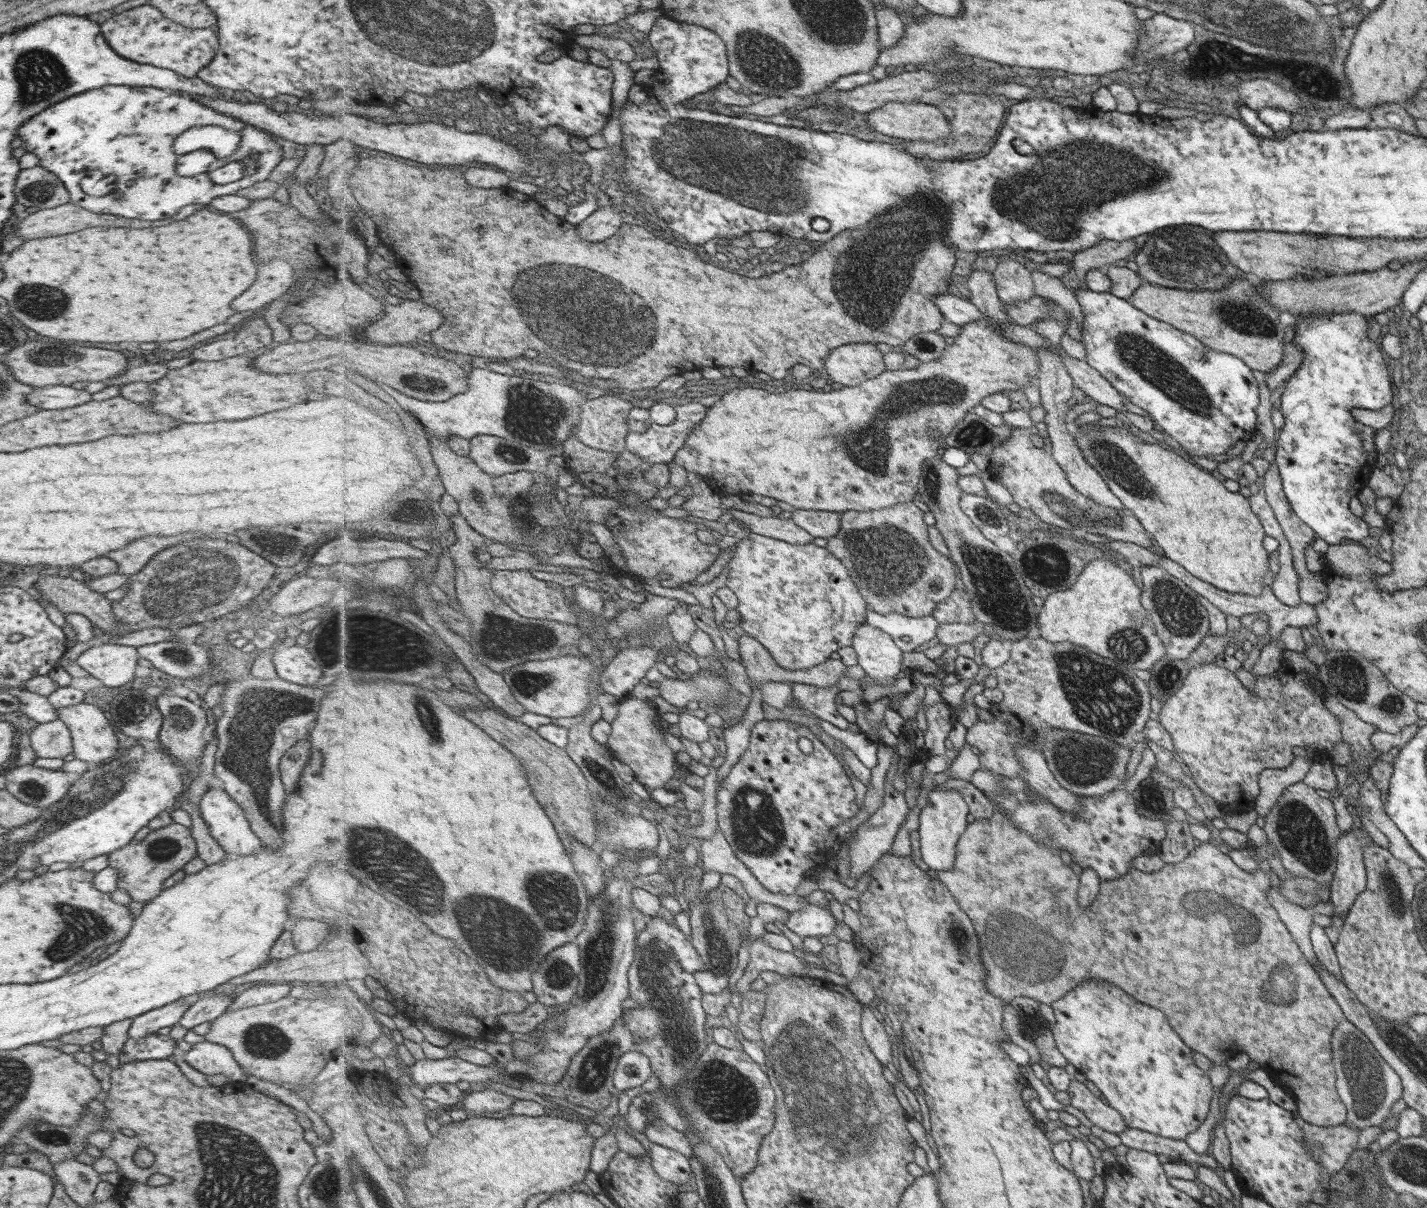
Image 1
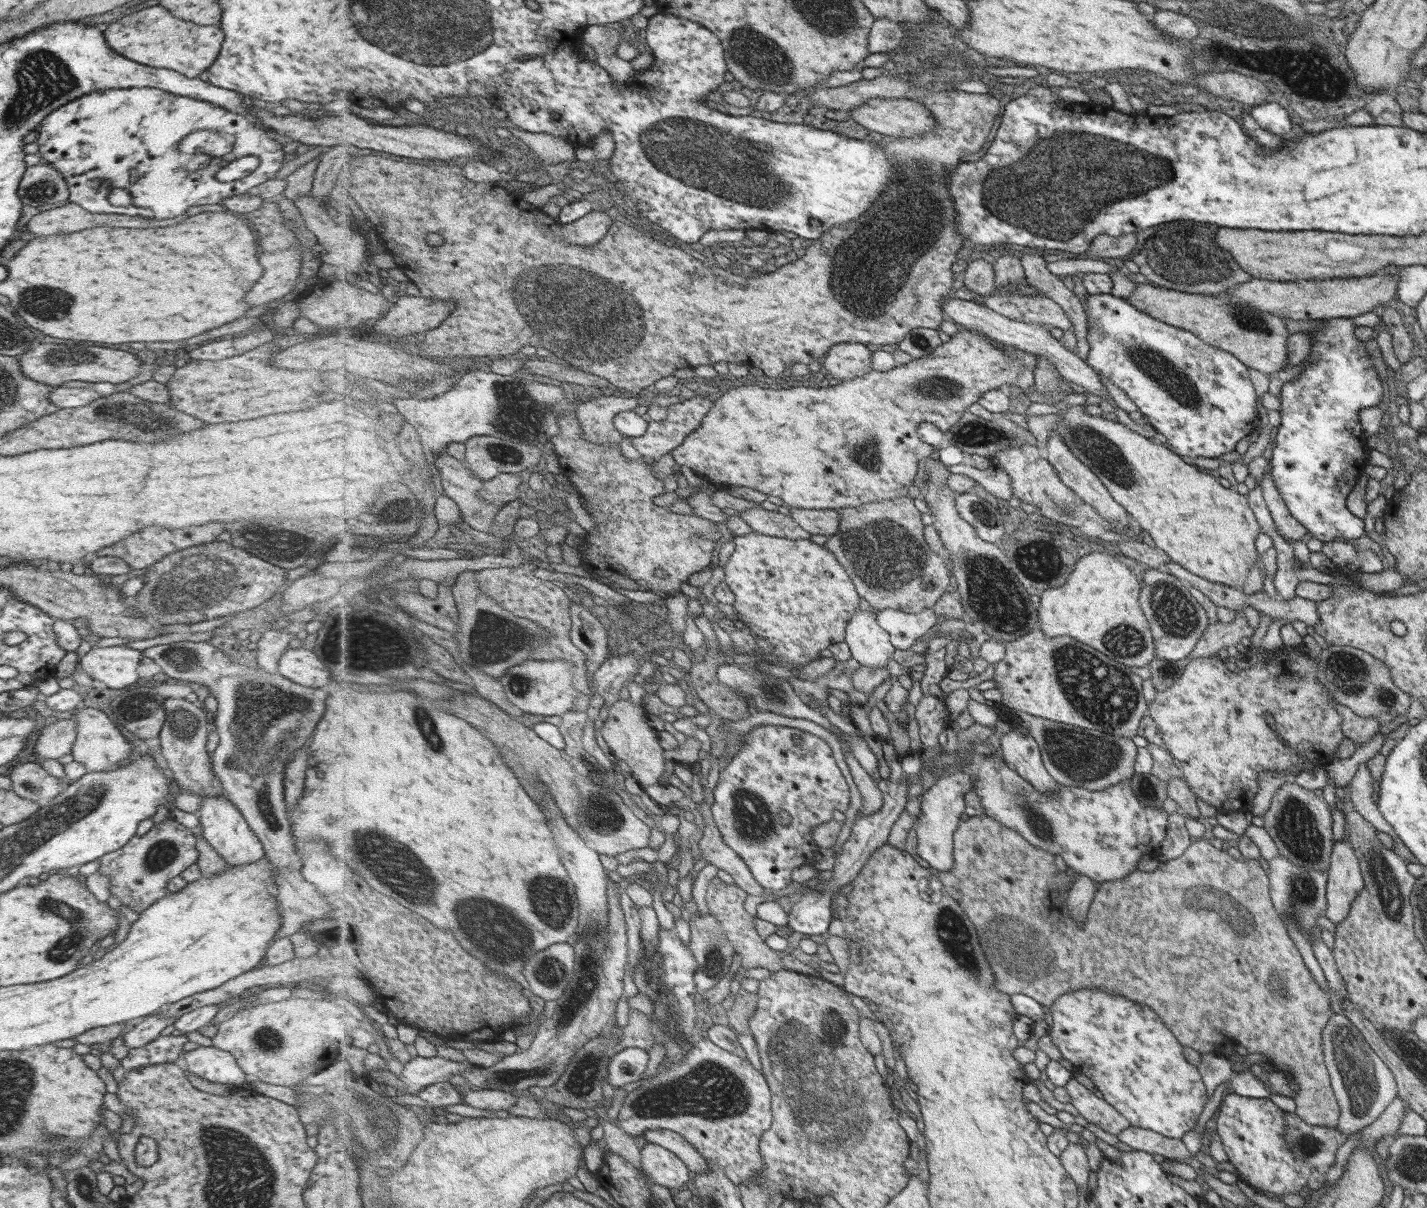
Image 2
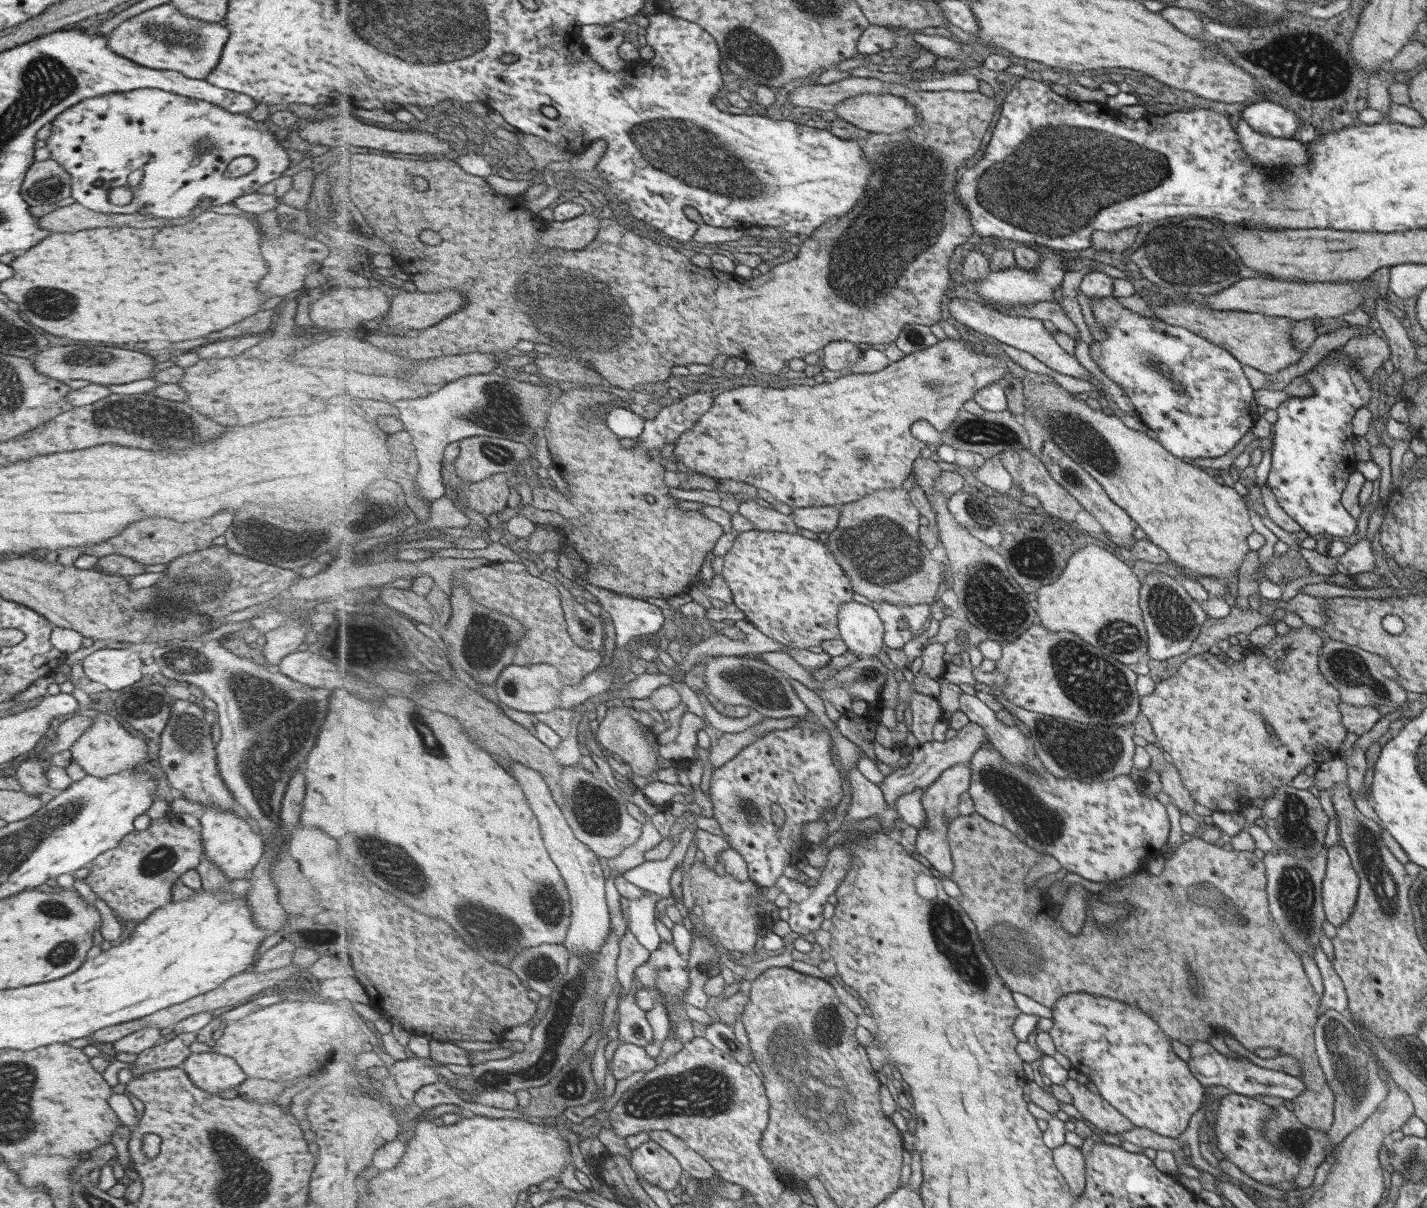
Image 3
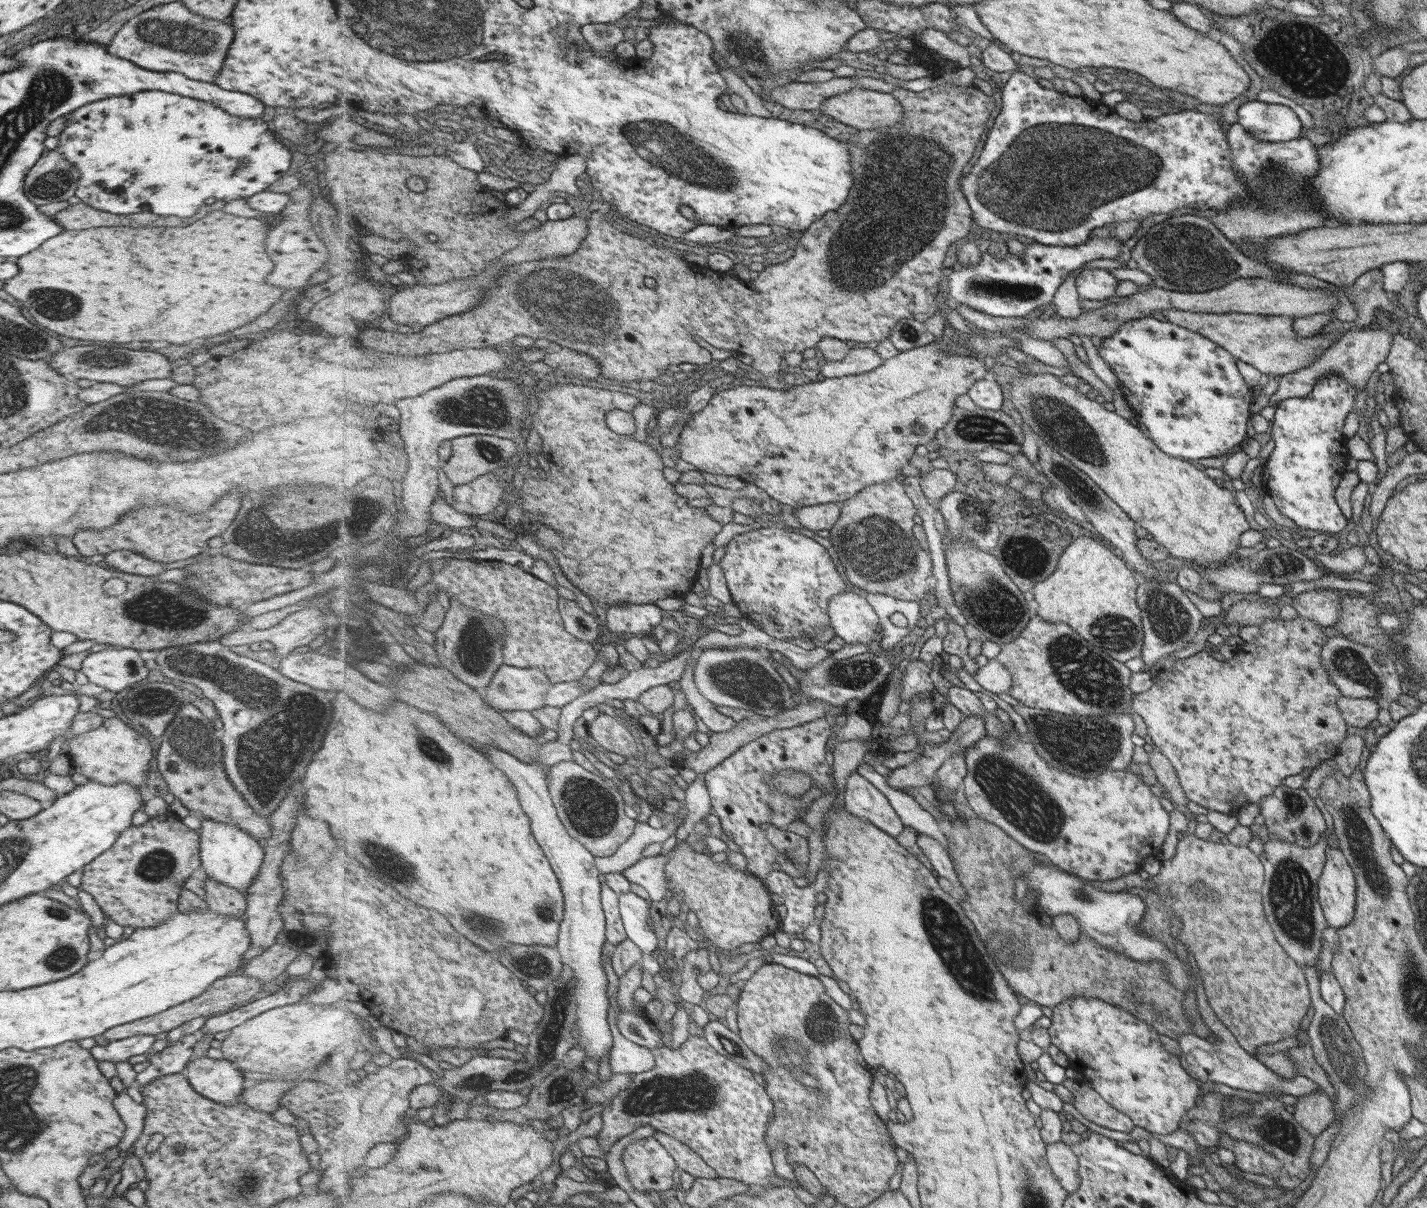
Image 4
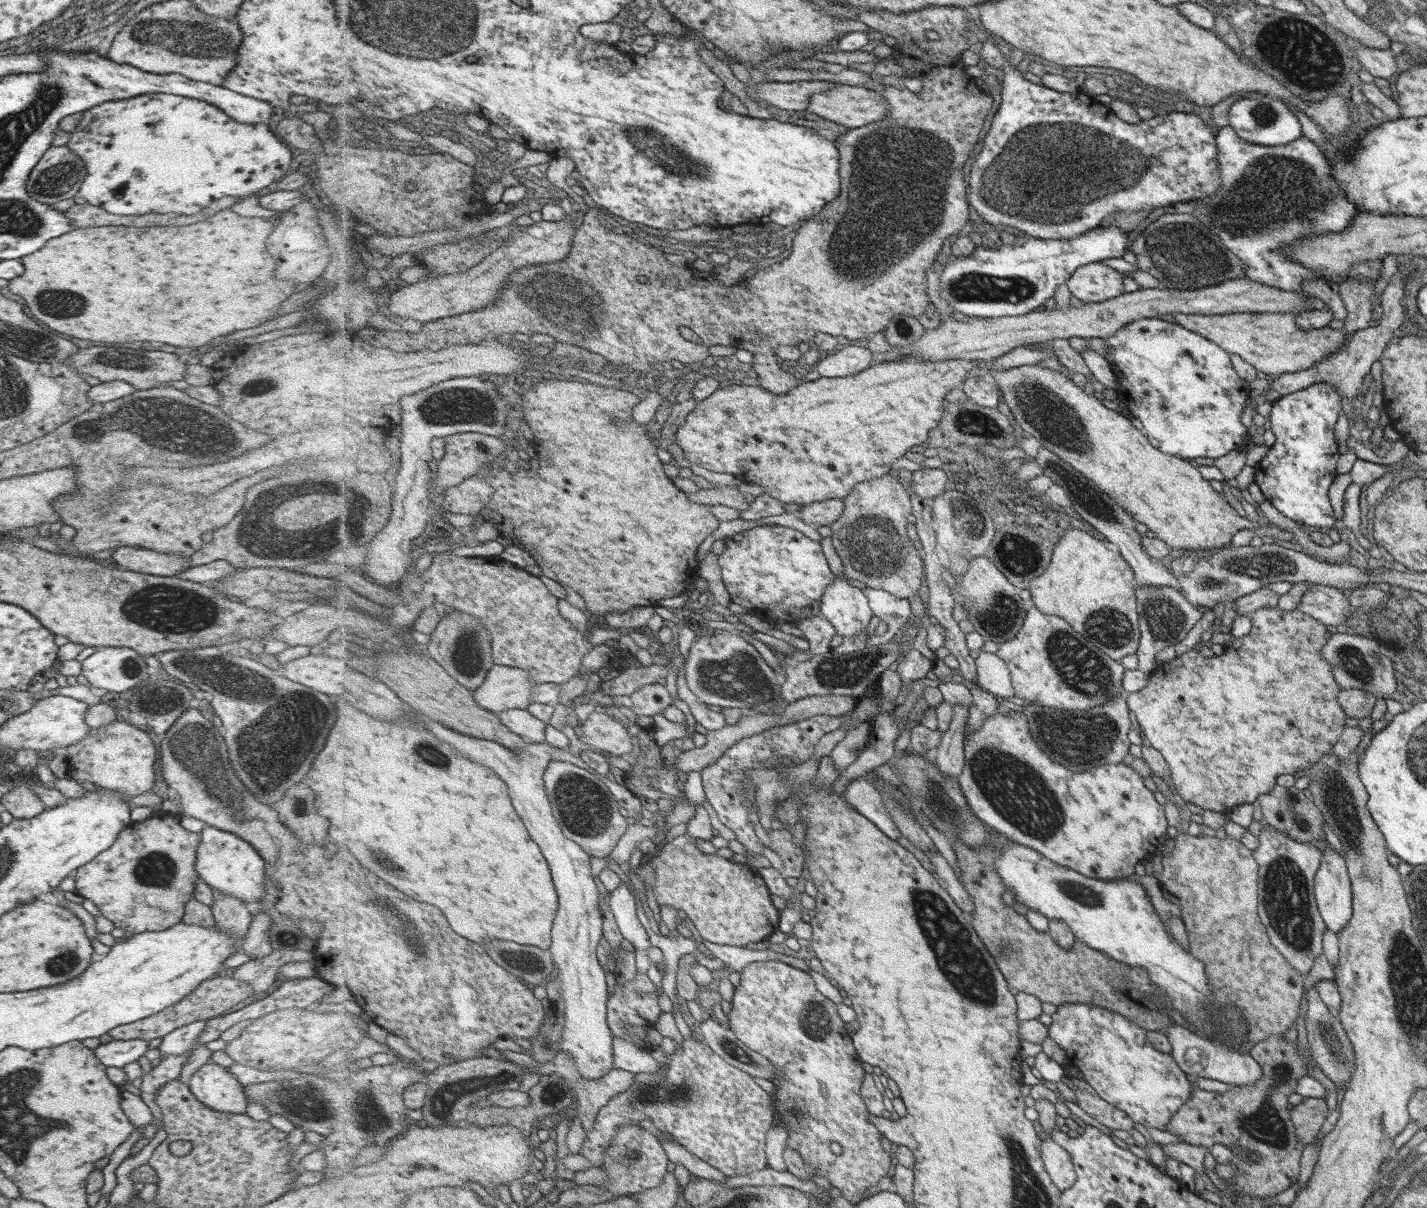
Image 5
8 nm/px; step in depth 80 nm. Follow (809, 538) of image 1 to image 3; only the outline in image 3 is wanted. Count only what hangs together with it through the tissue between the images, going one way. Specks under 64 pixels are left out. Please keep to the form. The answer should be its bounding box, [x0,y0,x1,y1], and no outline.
[737,500,799,532]

